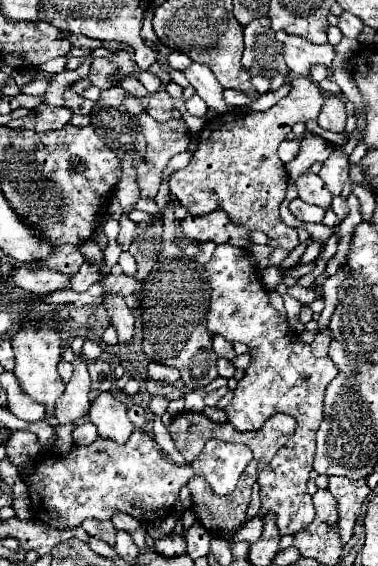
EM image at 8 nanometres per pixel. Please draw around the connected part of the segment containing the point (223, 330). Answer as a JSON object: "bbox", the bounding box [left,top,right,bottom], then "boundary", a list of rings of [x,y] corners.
{"bbox":[205,245,337,535],"boundary":[[[217,245],[205,271],[211,285],[211,303],[207,311],[209,331],[223,335],[227,341],[243,341],[253,357],[245,369],[245,377],[233,391],[231,403],[225,407],[227,421],[237,431],[259,431],[275,413],[291,415],[297,421],[293,437],[259,473],[261,513],[277,515],[279,535],[295,535],[315,517],[311,495],[307,493],[307,481],[309,471],[313,469],[315,431],[323,421],[323,393],[329,381],[337,375],[337,367],[329,357],[315,357],[309,345],[289,329],[287,319],[269,305],[257,267],[245,249]]]}

